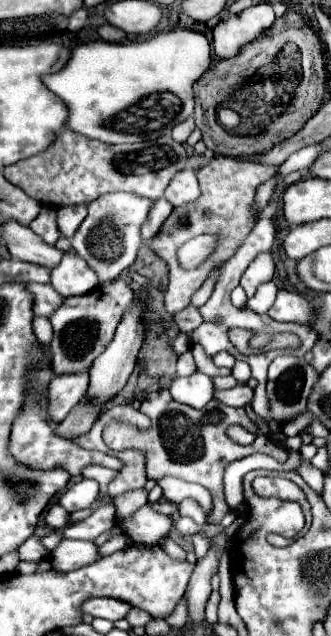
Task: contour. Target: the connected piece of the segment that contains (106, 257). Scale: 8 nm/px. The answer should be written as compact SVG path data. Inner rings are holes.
M127 192L103 194L101 198L89 204L89 214L75 232L75 236L71 238L71 246L89 264L89 268L97 272L99 284L115 280L123 270L127 270L135 262L137 250L143 244L139 228L145 222L149 208L151 200Z

